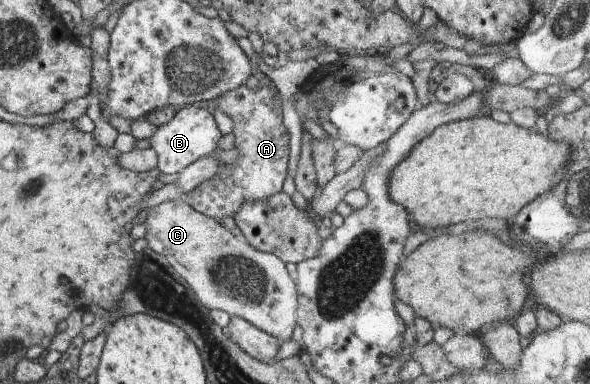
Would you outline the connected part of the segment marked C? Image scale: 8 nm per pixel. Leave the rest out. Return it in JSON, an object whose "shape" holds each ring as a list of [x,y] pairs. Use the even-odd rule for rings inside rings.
{"shape":[[[185,198],[156,205],[145,220],[147,246],[169,262],[184,280],[215,284],[225,300],[239,304],[245,312],[237,316],[281,342],[293,336],[298,325],[299,294],[286,264],[271,253],[264,253],[237,240],[221,223],[194,210]]]}

